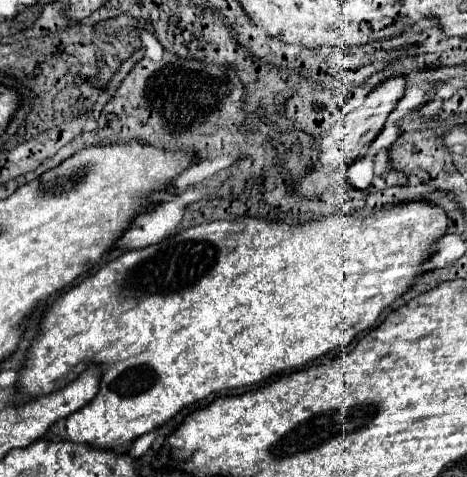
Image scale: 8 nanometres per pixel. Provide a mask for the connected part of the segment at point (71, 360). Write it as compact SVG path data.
M414 201L408 205L378 209L370 217L332 215L332 217L324 217L322 221L312 221L312 223L298 225L298 227L292 227L286 223L272 223L266 219L256 219L256 217L240 217L238 221L212 221L212 223L202 223L198 227L190 227L180 233L174 233L162 243L156 243L144 249L126 251L120 257L102 265L98 273L86 277L84 281L68 289L46 309L44 319L40 323L40 333L30 343L28 353L26 353L26 363L18 371L18 381L16 381L18 403L62 389L64 385L72 383L82 371L96 365L100 367L100 373L102 373L102 379L100 379L102 383L100 383L96 397L90 403L86 403L82 409L72 413L66 419L66 425L58 435L48 433L48 437L54 437L54 441L86 441L86 445L98 445L98 449L118 449L122 447L122 443L130 443L142 437L144 433L150 433L156 427L164 425L186 405L202 401L210 393L260 383L280 371L300 369L306 363L328 353L330 349L348 345L358 333L370 329L380 317L382 309L392 305L398 297L402 297L410 289L410 285L420 277L420 265L430 257L430 247L436 243L436 239L440 239L446 233L446 227L448 227L448 215L442 211L442 207L430 205L426 201Z

